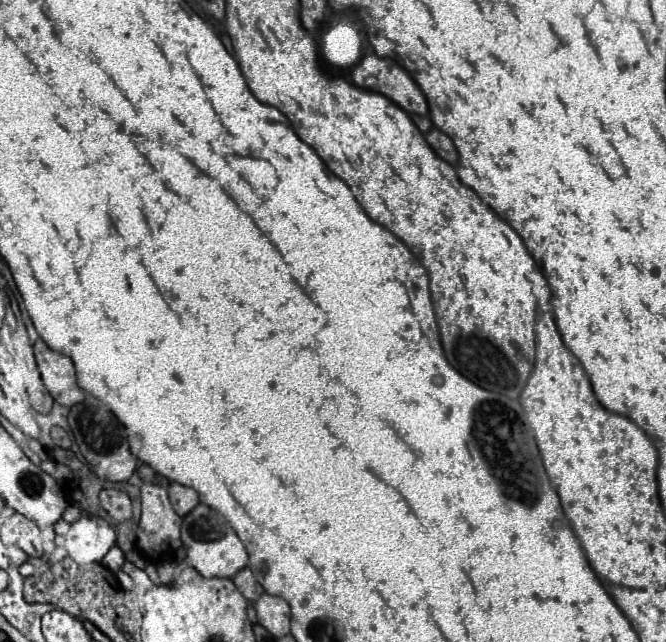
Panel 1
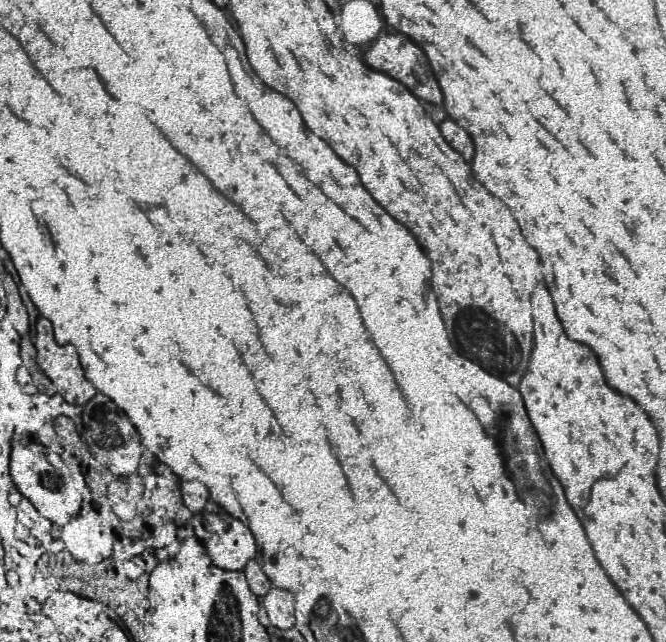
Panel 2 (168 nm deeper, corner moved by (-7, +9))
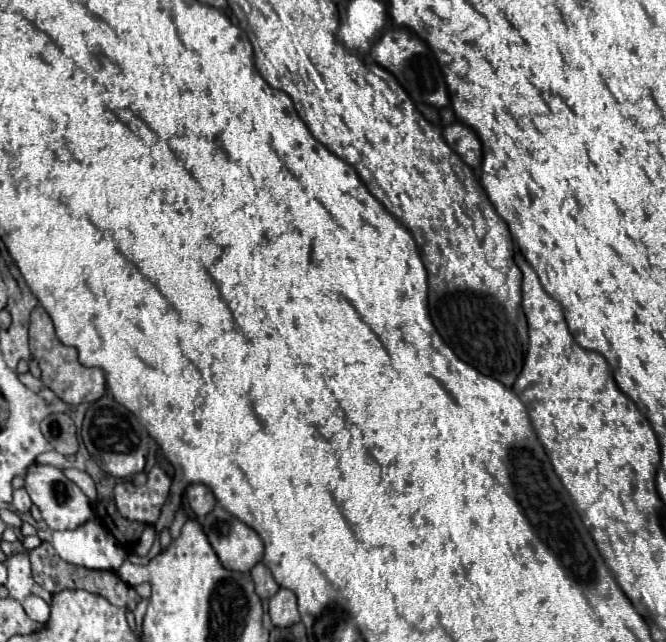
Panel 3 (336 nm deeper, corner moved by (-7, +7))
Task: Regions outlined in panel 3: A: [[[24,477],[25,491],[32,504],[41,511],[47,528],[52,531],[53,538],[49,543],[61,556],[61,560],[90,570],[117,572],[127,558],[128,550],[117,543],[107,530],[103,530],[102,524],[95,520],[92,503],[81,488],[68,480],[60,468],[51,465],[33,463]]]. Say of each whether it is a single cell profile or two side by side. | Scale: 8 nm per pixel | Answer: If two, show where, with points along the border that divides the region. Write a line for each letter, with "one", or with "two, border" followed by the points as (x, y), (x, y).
A: two, border (93, 518), (87, 519), (72, 529), (52, 531)

